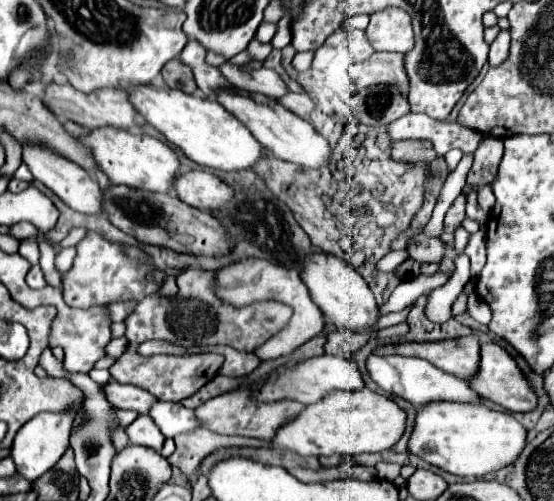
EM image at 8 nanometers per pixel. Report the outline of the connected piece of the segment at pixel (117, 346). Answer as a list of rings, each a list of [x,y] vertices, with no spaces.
[[[116,338],[108,343],[105,354],[111,358],[119,358],[119,354],[123,354],[123,350],[125,350],[125,338]]]

